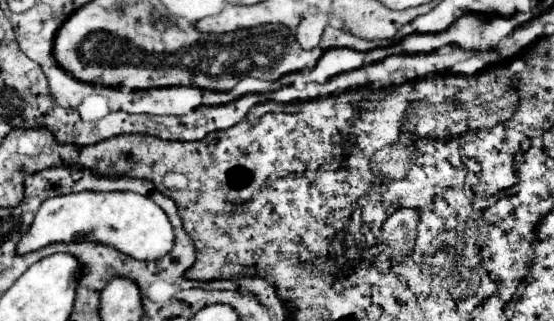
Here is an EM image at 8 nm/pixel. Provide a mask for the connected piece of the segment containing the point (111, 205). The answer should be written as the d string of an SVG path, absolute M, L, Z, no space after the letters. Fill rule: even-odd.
M83 191L43 201L39 211L35 213L29 231L17 243L17 253L25 255L57 241L65 243L65 241L77 241L81 237L85 241L101 241L103 245L121 249L121 253L139 261L155 261L167 255L175 241L173 227L167 215L149 197L137 193L121 193L121 191L113 193Z

